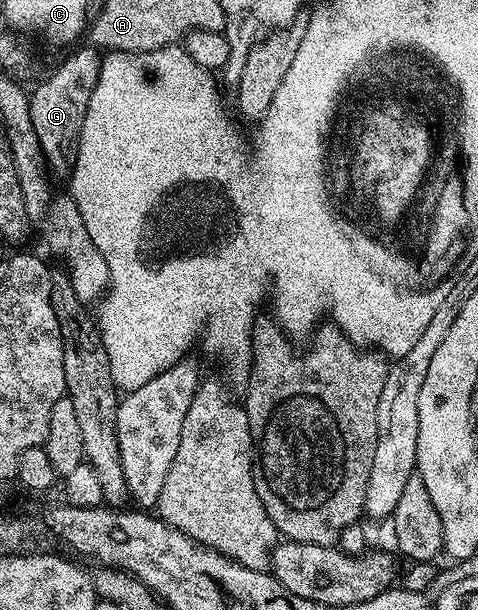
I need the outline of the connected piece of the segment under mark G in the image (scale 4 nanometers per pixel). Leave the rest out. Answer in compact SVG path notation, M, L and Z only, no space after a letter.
M90 44L72 53L50 76L40 83L29 95L31 120L38 135L39 146L47 169L55 176L67 177L77 158L82 126L86 120L86 109L89 108L98 76L101 75L103 55Z

